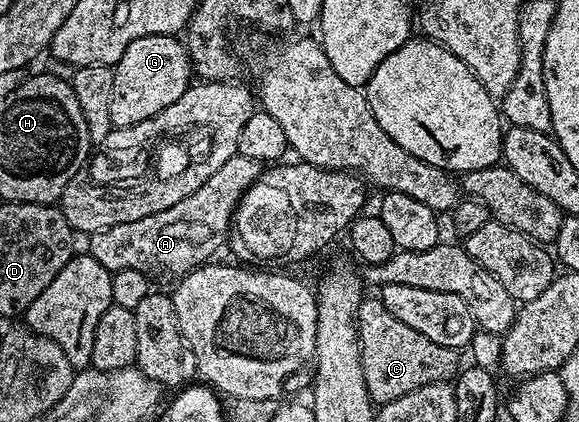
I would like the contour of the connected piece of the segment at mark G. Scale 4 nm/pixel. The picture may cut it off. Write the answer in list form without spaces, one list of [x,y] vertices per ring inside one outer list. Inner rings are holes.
[[[152,34],[127,44],[123,56],[113,67],[111,120],[114,127],[139,124],[155,117],[163,112],[163,108],[175,104],[175,100],[179,100],[179,96],[189,90],[194,78],[189,50],[180,37],[172,34]]]

